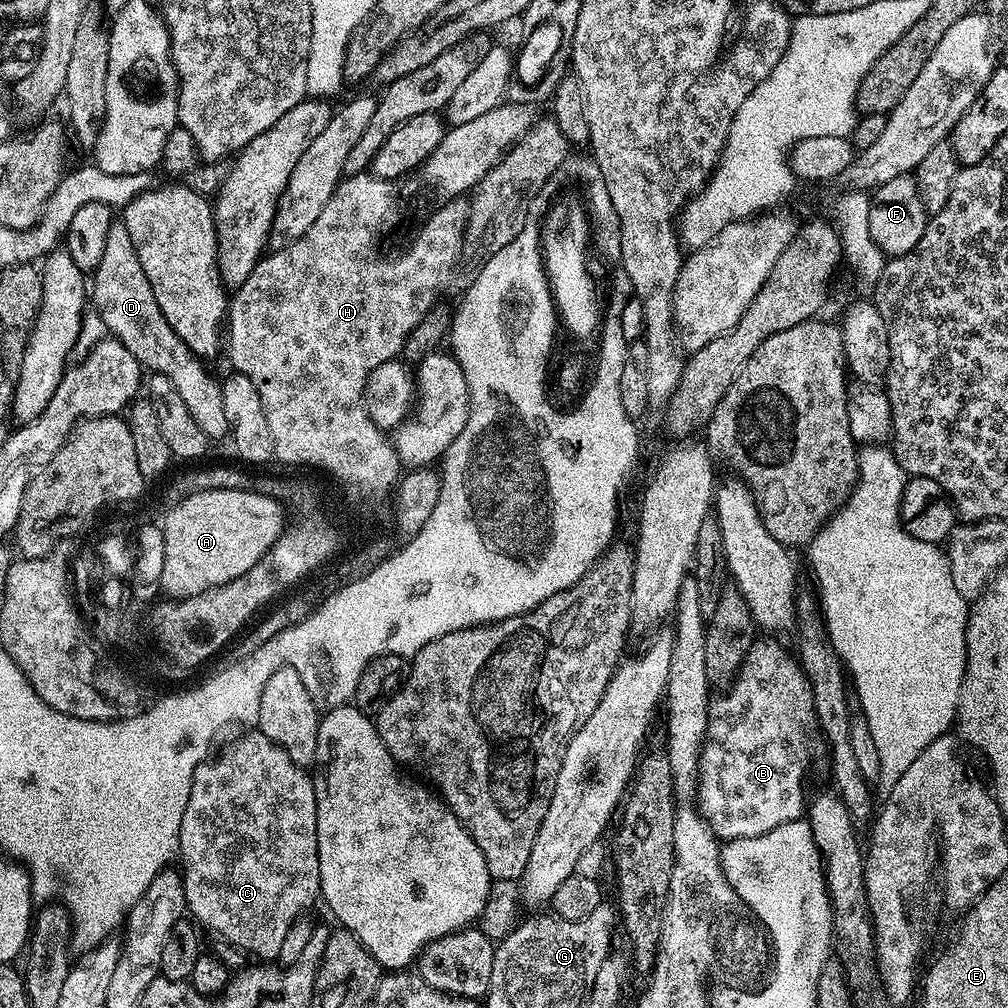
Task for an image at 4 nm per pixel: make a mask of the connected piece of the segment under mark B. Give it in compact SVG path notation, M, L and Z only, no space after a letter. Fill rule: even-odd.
M757 639L748 651L748 656L744 660L744 665L740 668L740 671L737 672L736 679L728 685L723 694L717 696L720 697L717 700L715 697L708 705L708 734L704 742L704 748L700 751L700 771L698 773L698 787L695 799L700 815L712 827L712 833L716 835L716 839L727 842L738 838L754 838L766 834L786 822L801 819L806 812L804 779L808 776L808 731L811 728L813 730L817 721L811 683L801 668L799 659L793 653L791 656L782 645L775 644L772 640Z

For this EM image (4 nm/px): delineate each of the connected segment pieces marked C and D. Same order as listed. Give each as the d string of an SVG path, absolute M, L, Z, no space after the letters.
M248 730L245 736L237 738L233 744L228 744L221 750L220 756L211 758L198 765L194 770L194 778L190 786L190 798L186 806L186 814L182 814L182 826L180 827L180 851L179 863L184 863L182 875L184 878L184 893L188 903L188 912L191 919L197 925L209 928L217 932L228 944L249 952L252 956L261 956L261 961L272 962L277 959L282 950L282 941L286 934L301 919L304 908L311 906L320 896L320 871L318 870L318 834L316 833L316 786L313 777L307 776L301 765L294 763L290 754L282 750L270 738L263 736L259 730Z
M113 222L110 230L107 231L106 250L102 254L102 262L98 262L94 279L96 281L93 284L91 281L90 284L90 300L91 303L92 300L96 303L95 315L102 318L105 329L115 339L121 340L126 348L138 358L141 369L147 370L149 373L161 372L163 376L170 378L170 382L174 382L174 390L178 390L182 402L186 402L190 414L194 414L194 422L198 422L198 426L202 426L202 430L209 438L227 437L230 429L226 418L226 406L222 406L221 381L215 380L204 369L205 361L201 357L195 356L186 346L186 342L182 342L182 338L178 338L178 334L174 334L174 330L168 325L154 298L154 290L150 290L150 282L146 282L146 270L142 270L142 262L138 262L138 254L130 242L130 233L126 230L123 222Z

